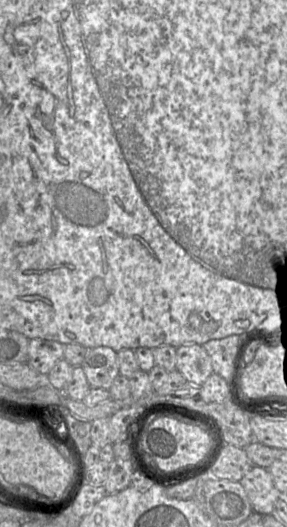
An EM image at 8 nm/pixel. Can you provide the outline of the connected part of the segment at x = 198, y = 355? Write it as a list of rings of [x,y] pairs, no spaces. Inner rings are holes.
[[[198,344],[176,348],[176,370],[194,386],[201,386],[213,374],[211,358],[204,347]]]

